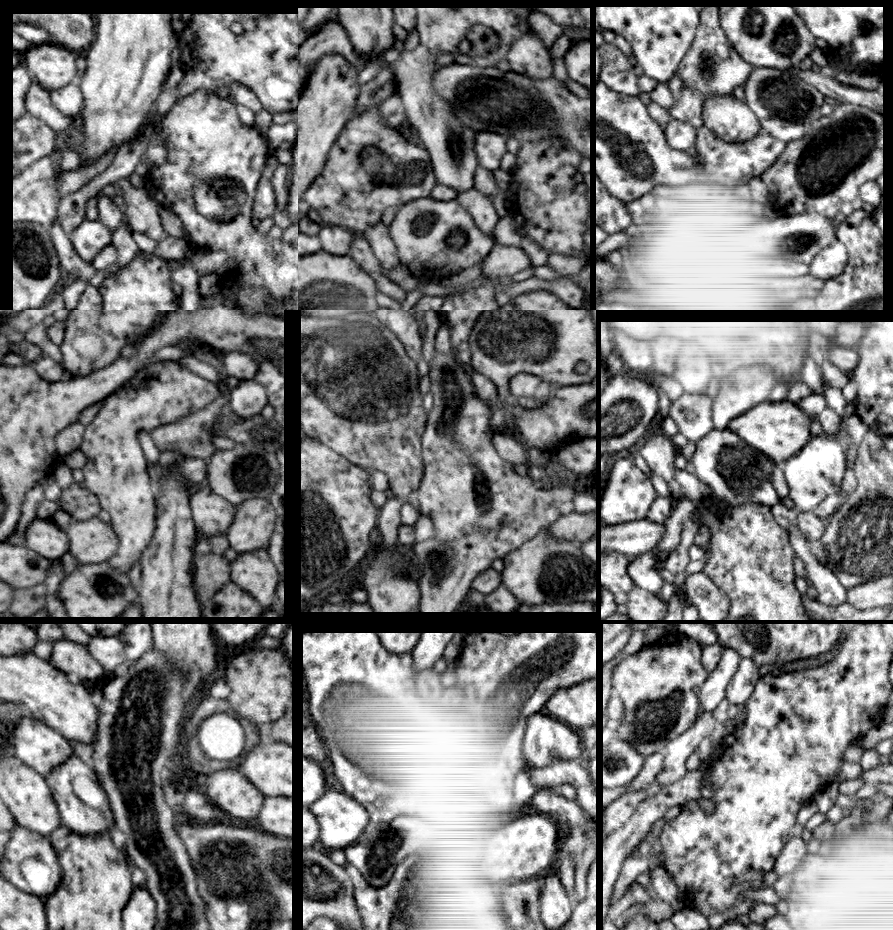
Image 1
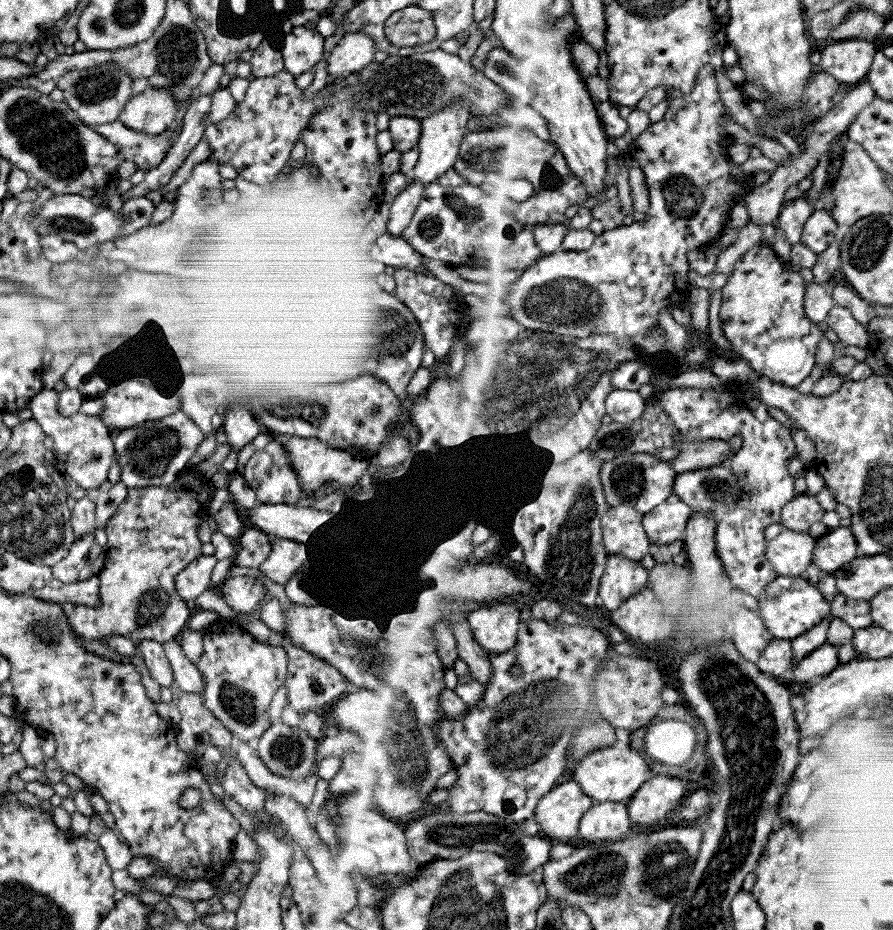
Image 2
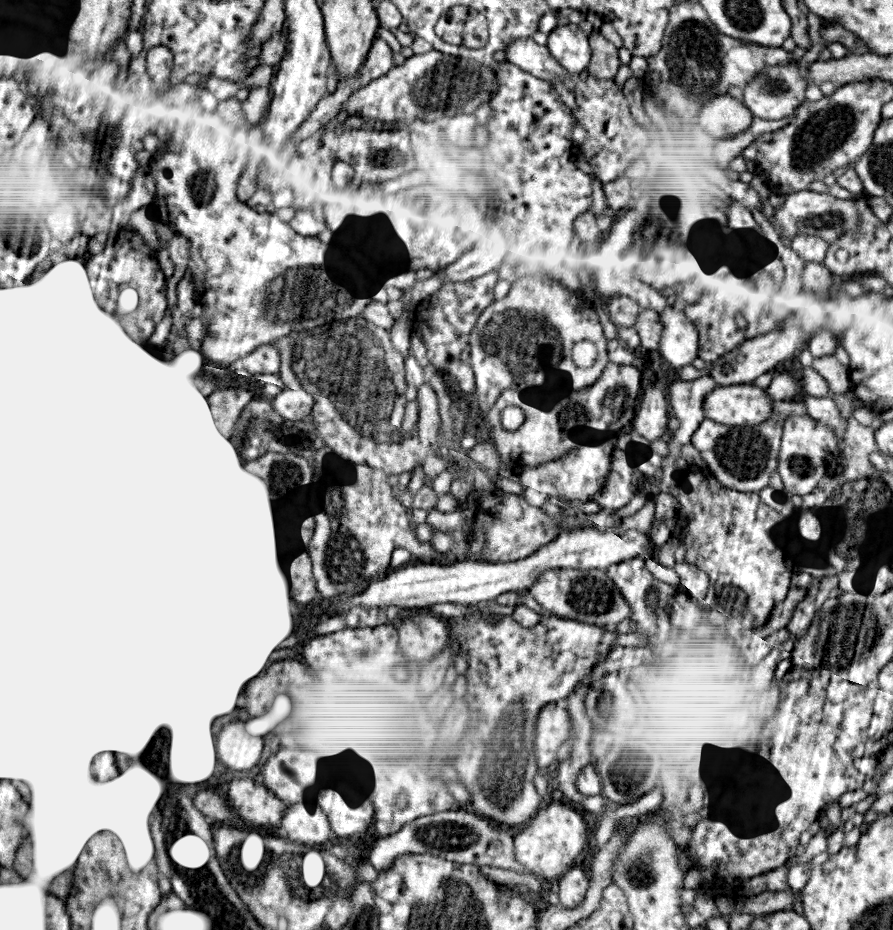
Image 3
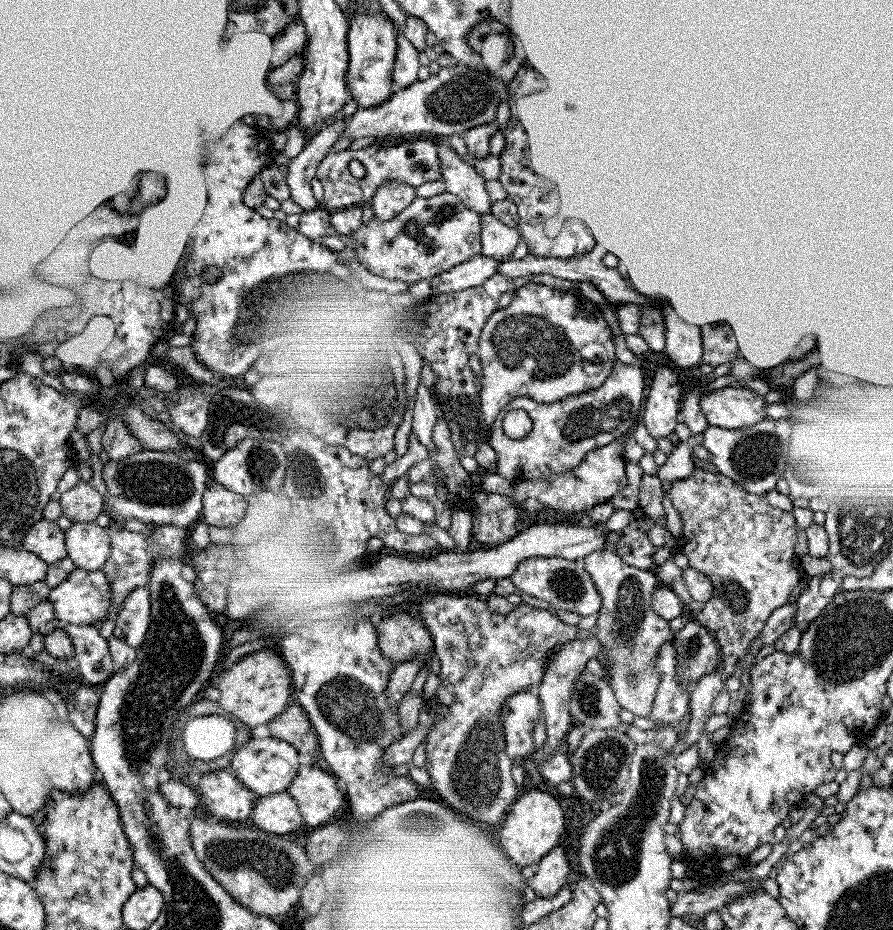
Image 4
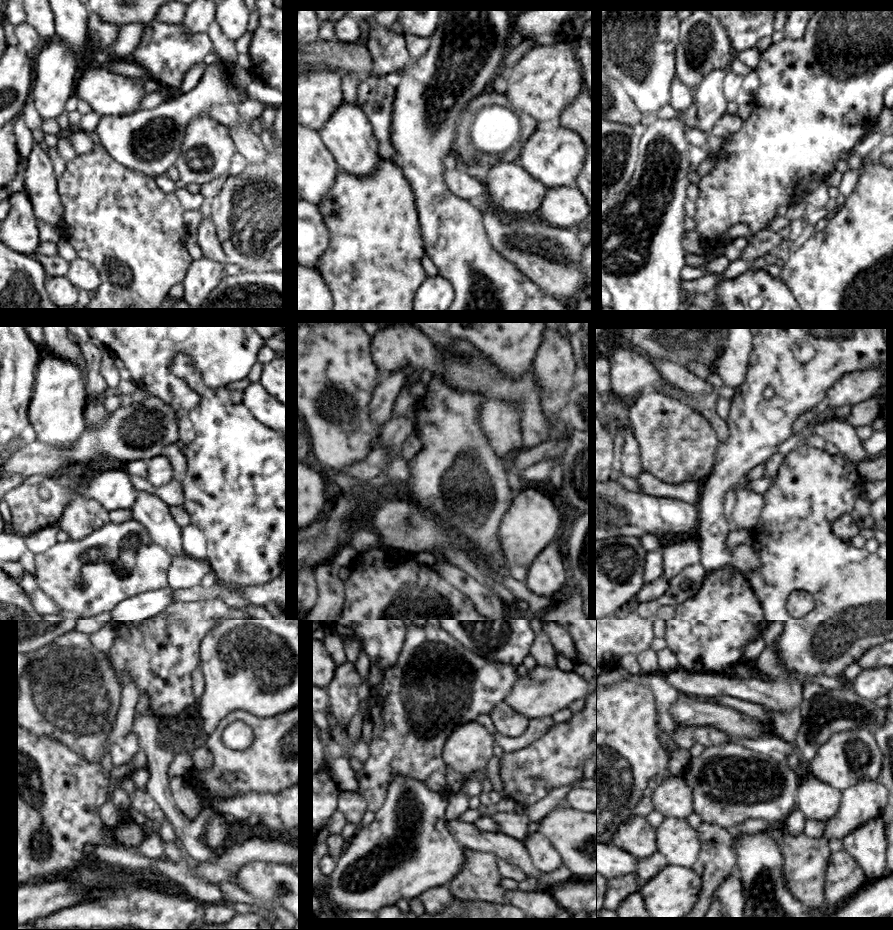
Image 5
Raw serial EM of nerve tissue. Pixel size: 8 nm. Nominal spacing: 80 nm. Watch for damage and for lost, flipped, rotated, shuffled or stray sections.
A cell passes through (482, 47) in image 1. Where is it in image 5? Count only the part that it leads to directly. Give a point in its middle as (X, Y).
(239, 486)

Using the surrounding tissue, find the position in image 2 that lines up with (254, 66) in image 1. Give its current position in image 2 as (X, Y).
(648, 61)

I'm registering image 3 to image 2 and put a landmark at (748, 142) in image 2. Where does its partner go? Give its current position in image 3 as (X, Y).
(138, 126)

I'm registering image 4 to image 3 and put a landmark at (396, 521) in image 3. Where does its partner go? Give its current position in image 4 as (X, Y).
(372, 511)

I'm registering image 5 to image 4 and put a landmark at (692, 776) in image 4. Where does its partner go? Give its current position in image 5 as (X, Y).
(699, 166)

